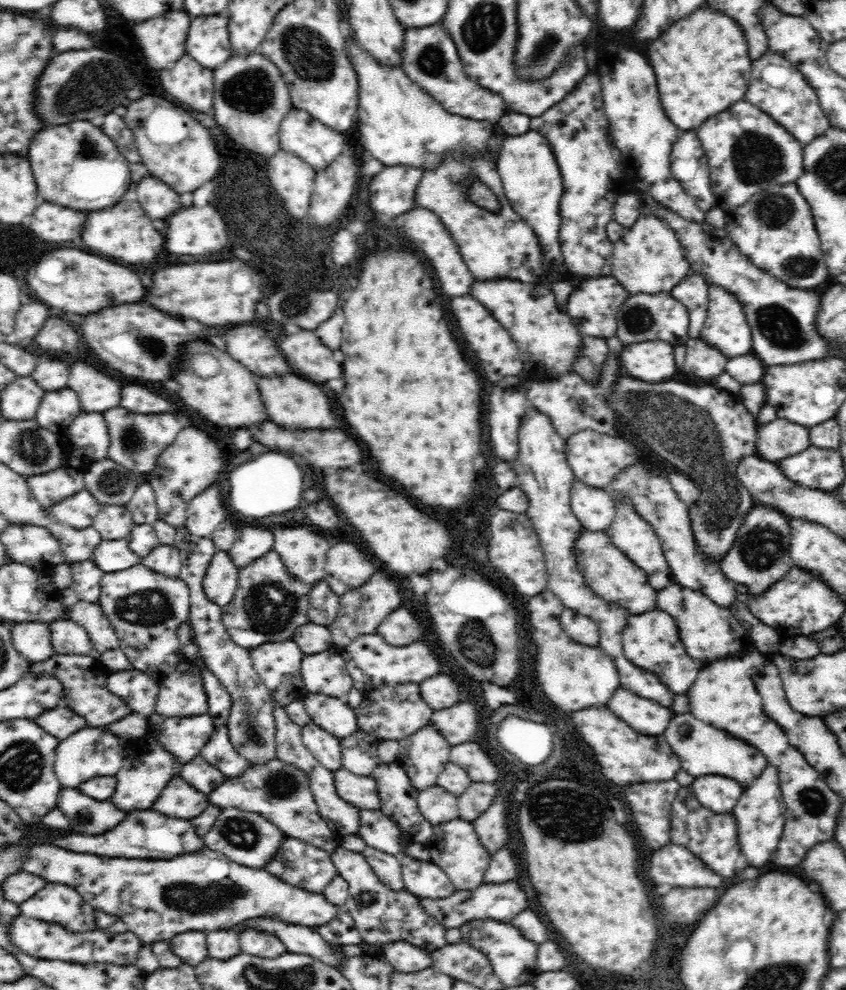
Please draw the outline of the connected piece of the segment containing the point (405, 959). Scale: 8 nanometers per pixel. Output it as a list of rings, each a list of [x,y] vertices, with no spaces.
[[[406,941],[387,943],[381,949],[394,971],[414,973],[431,968],[434,964],[430,952]]]

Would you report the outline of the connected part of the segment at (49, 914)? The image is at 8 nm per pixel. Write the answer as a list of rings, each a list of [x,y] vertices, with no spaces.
[[[48,883],[30,900],[20,904],[22,915],[58,924],[70,932],[95,930],[95,909],[72,887]]]

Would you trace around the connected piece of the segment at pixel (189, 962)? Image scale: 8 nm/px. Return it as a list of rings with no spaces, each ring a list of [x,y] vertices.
[[[186,932],[176,935],[168,942],[170,949],[185,963],[185,968],[189,971],[209,958],[206,952],[207,934],[205,932]]]

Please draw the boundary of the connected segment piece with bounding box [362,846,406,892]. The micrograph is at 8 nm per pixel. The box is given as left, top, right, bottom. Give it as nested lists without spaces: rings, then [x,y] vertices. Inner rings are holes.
[[[366,846],[362,851],[362,856],[370,864],[382,884],[390,888],[390,891],[402,892],[402,890],[406,889],[399,857],[376,850],[370,846]]]

